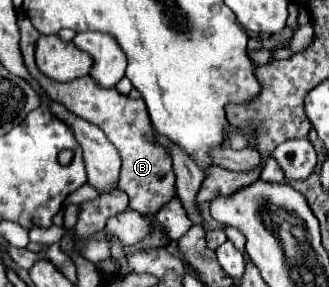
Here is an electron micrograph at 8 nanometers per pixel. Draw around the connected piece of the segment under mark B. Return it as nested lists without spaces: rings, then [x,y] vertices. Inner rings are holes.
[[[18,16],[18,28],[20,28],[20,52],[24,58],[24,64],[30,72],[30,76],[40,84],[48,100],[60,102],[70,110],[72,114],[96,124],[108,140],[118,148],[122,156],[122,172],[120,172],[120,190],[124,190],[130,198],[130,208],[140,212],[146,218],[152,218],[164,204],[168,204],[176,196],[176,176],[172,170],[172,158],[168,154],[168,148],[160,146],[154,138],[154,130],[148,118],[148,110],[144,106],[144,100],[134,100],[130,96],[120,94],[116,88],[102,88],[92,78],[76,78],[72,82],[56,82],[46,78],[34,64],[34,44],[40,38],[38,30],[28,22],[26,16]]]

